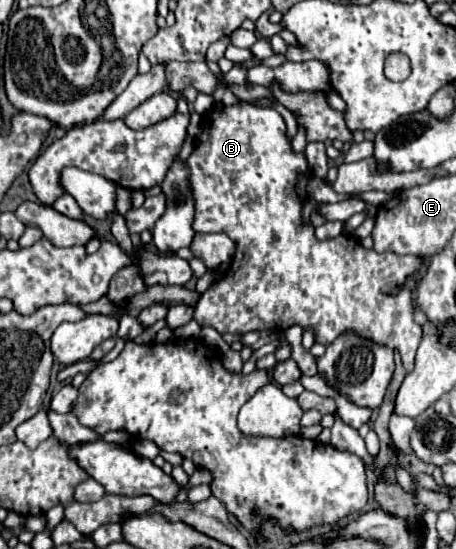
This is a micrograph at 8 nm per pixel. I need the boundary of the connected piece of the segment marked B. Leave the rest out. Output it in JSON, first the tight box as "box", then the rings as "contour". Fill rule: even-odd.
{"box":[187,101,421,371],"contour":[[[241,101],[229,107],[215,107],[211,113],[205,115],[205,125],[203,125],[203,133],[199,137],[199,145],[195,147],[195,151],[191,153],[191,157],[187,159],[187,169],[189,169],[189,185],[191,185],[191,193],[195,199],[195,219],[193,219],[193,229],[199,233],[227,233],[235,243],[237,243],[237,255],[235,257],[235,267],[229,267],[229,273],[213,283],[199,299],[199,303],[195,305],[195,321],[201,327],[215,327],[219,333],[247,333],[247,331],[285,331],[287,327],[291,327],[291,323],[299,323],[299,327],[303,329],[311,329],[315,331],[315,341],[329,345],[333,343],[339,335],[347,335],[347,333],[357,333],[361,337],[367,337],[371,341],[375,341],[377,345],[385,345],[391,349],[397,349],[401,359],[403,359],[403,367],[405,371],[411,371],[413,367],[413,359],[415,359],[415,351],[417,345],[421,341],[421,325],[413,319],[413,309],[411,309],[411,291],[405,287],[405,281],[419,271],[421,267],[421,257],[419,255],[395,255],[391,251],[387,253],[375,253],[373,249],[363,249],[363,245],[355,239],[355,237],[345,237],[339,235],[337,239],[327,239],[327,241],[319,241],[315,239],[315,227],[313,225],[305,225],[303,223],[303,203],[307,201],[307,183],[311,181],[311,171],[309,171],[309,163],[305,153],[295,153],[291,149],[291,139],[287,137],[287,127],[283,117],[273,109],[273,107],[257,107],[249,101]],[[399,287],[397,295],[391,295],[393,289]]]}

